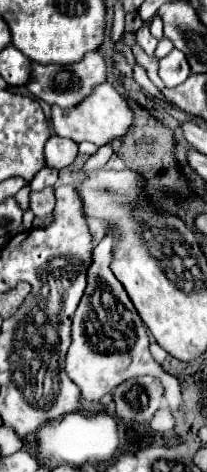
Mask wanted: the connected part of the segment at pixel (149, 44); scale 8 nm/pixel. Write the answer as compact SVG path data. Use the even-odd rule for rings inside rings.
M143 25L137 33L135 33L135 39L137 39L137 45L143 47L149 55L153 55L155 47L157 47L157 39L149 33L149 25Z

